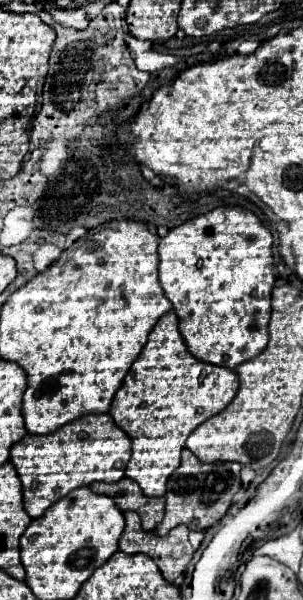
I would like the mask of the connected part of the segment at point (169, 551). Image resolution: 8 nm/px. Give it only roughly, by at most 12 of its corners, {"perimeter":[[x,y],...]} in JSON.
{"perimeter":[[125,512],[119,550],[147,554],[167,582],[193,558],[189,528],[145,532],[137,512]]}

